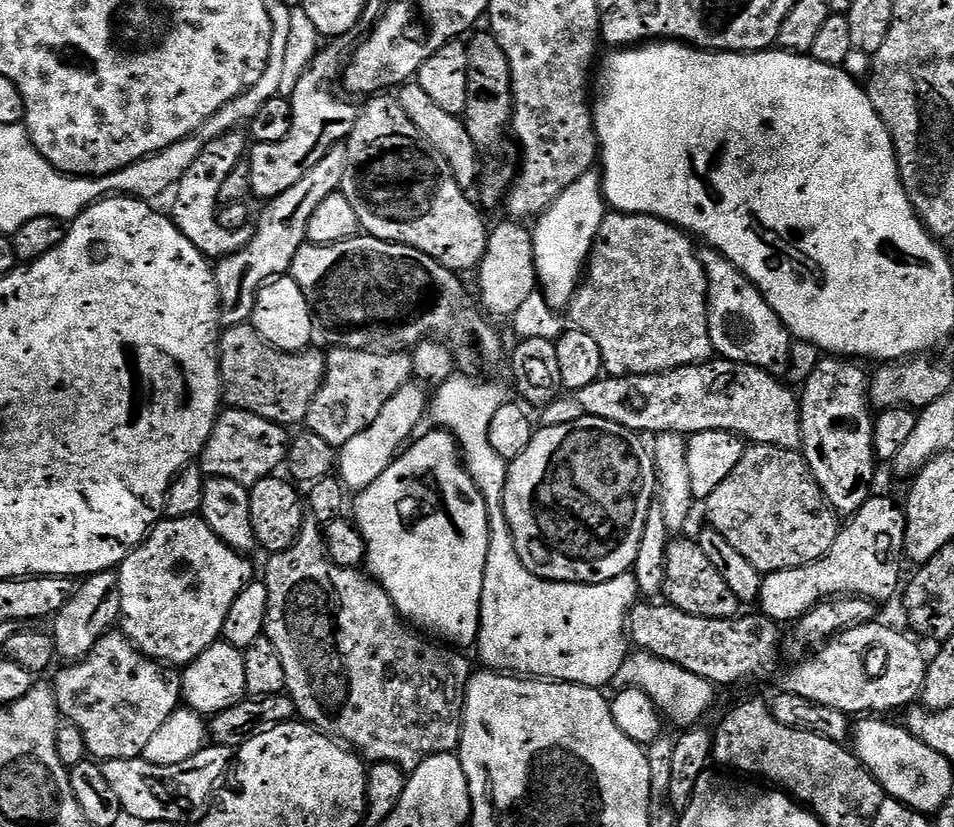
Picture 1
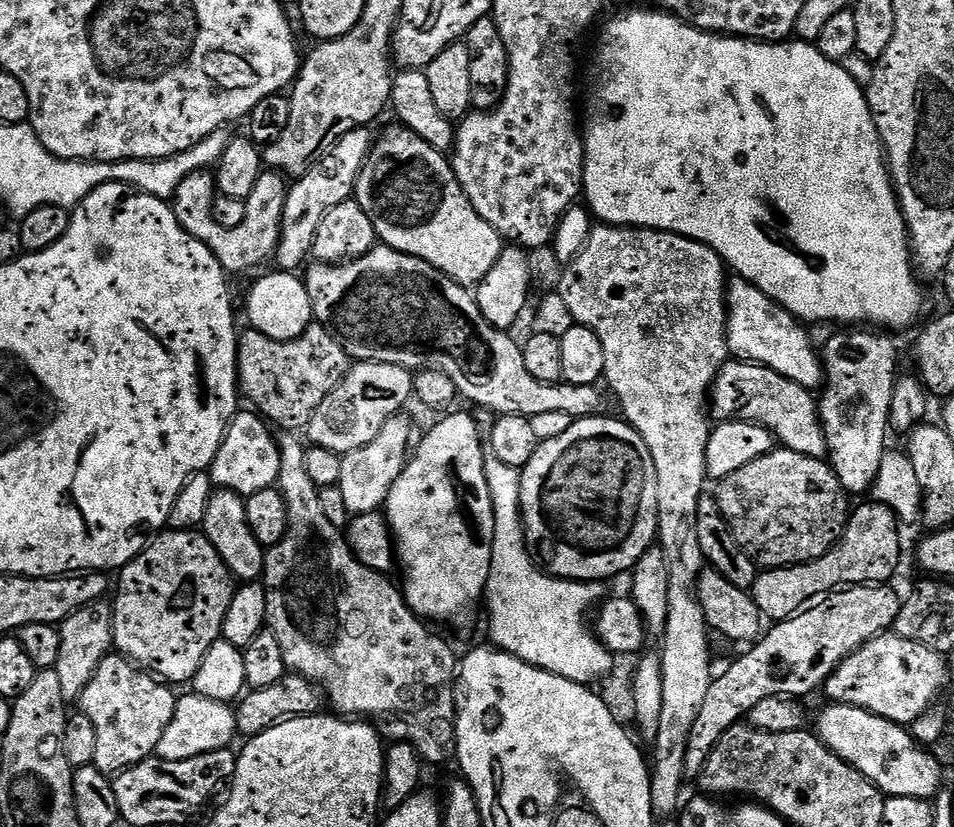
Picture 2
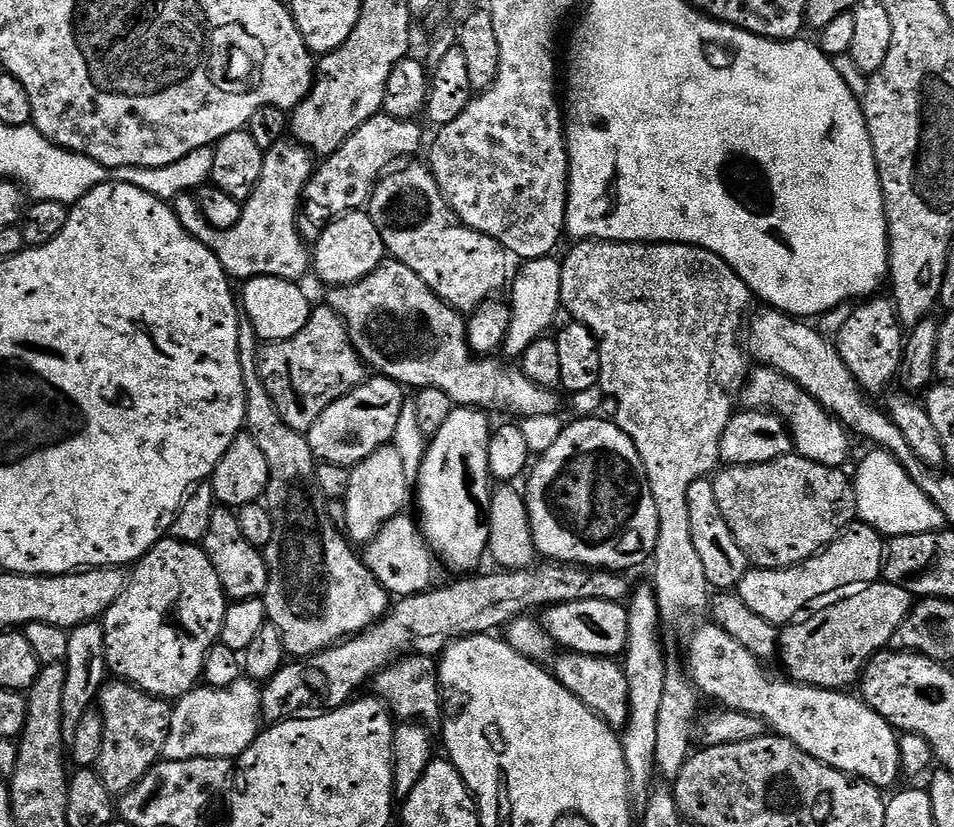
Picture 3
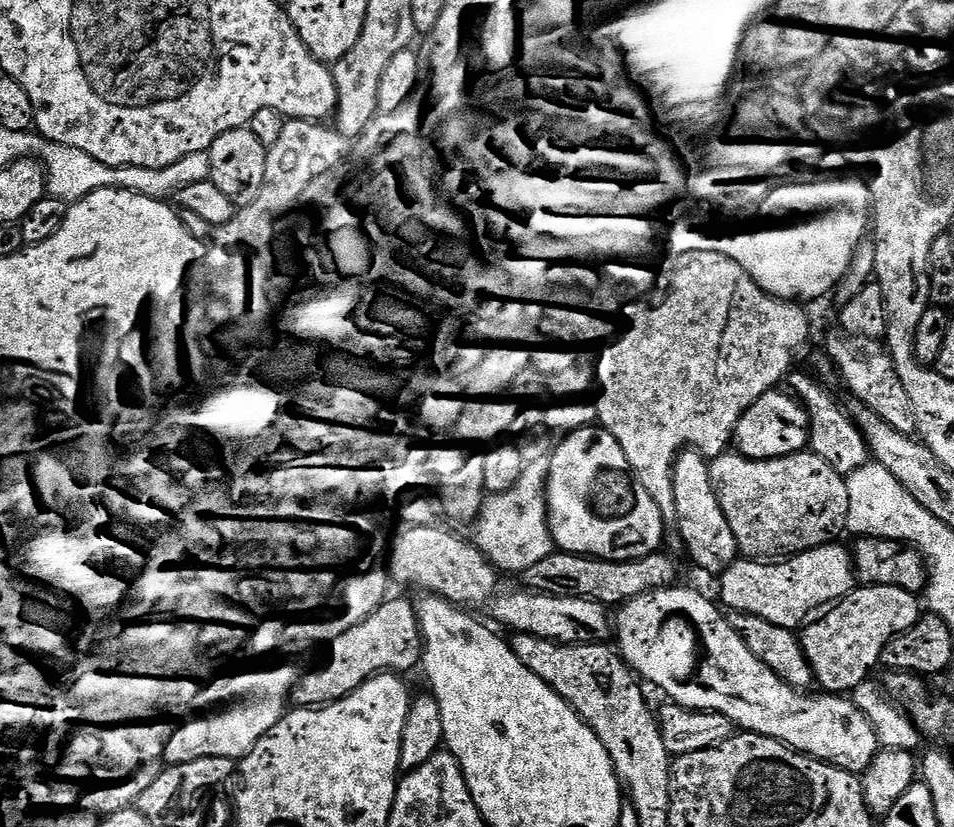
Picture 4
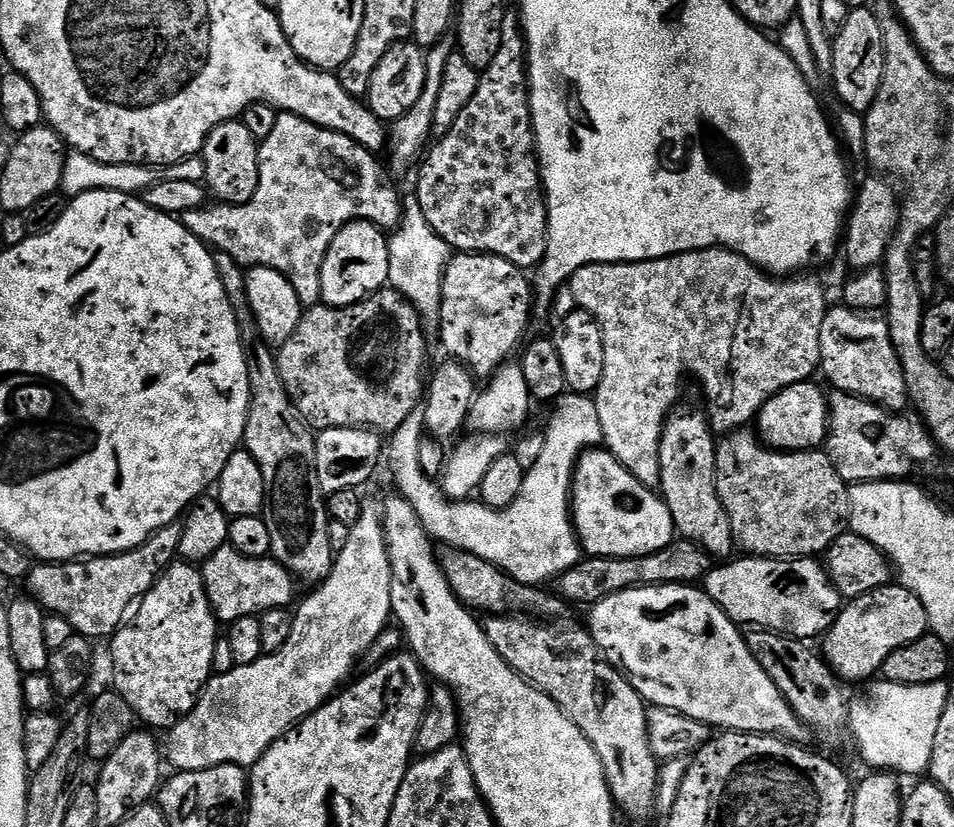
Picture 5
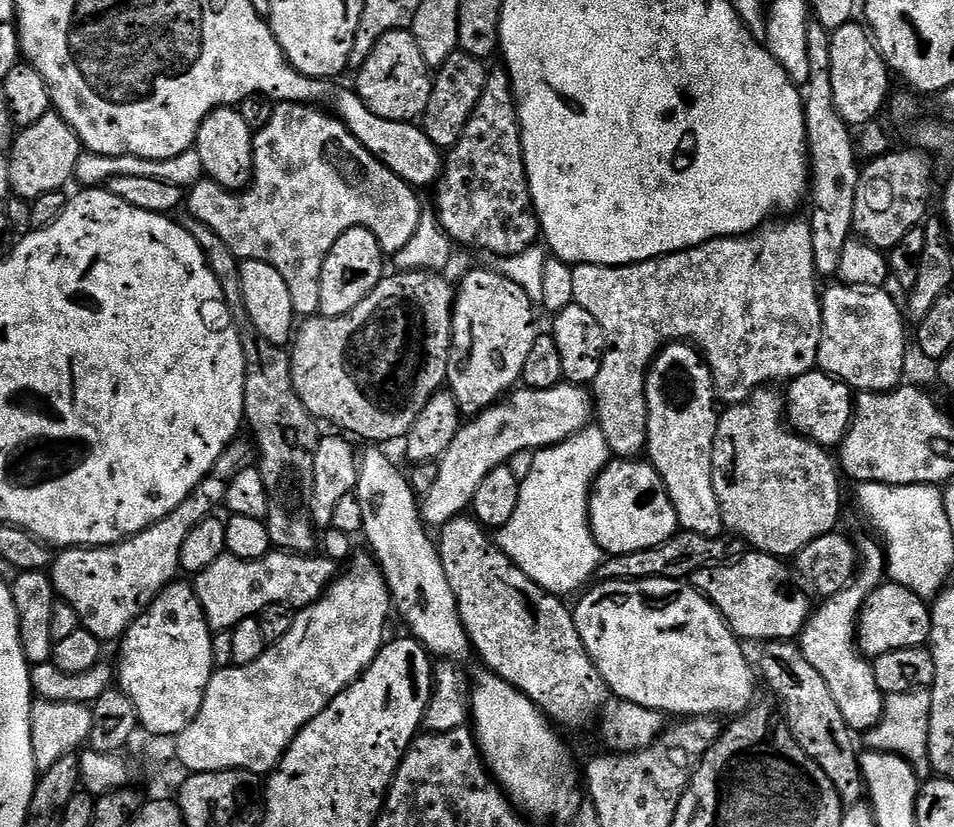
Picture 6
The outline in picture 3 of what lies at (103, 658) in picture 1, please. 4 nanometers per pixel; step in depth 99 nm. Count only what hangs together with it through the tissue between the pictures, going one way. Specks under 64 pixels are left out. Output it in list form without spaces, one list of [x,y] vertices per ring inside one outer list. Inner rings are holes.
[[[112,678],[100,689],[99,708],[104,726],[94,771],[111,796],[119,798],[138,786],[144,775],[163,757],[173,705],[126,680]]]

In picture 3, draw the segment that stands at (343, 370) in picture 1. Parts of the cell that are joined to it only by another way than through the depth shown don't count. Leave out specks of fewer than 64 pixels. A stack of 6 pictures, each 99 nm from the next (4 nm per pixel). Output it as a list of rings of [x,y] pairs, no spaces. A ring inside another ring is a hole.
[[[379,374],[365,379],[350,394],[338,398],[310,426],[306,433],[308,445],[317,461],[325,464],[340,464],[351,469],[353,464],[370,458],[378,449],[392,444],[392,435],[396,433],[398,418],[402,414],[402,406],[406,403],[406,392],[401,385],[387,376]]]

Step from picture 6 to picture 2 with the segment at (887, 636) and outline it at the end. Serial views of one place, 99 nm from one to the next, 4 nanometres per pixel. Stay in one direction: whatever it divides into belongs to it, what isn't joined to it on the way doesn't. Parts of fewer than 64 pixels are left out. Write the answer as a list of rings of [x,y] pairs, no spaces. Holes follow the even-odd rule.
[[[848,586],[837,590],[805,607],[790,617],[771,625],[772,629],[765,631],[747,650],[745,656],[740,656],[724,673],[717,675],[710,682],[710,690],[706,690],[706,699],[698,706],[697,718],[690,729],[686,743],[684,779],[688,782],[699,781],[702,770],[706,766],[706,758],[718,746],[722,734],[734,725],[741,723],[765,698],[805,698],[811,692],[819,693],[830,678],[830,674],[854,650],[858,650],[866,642],[876,636],[883,636],[895,625],[902,600],[888,589],[888,586]]]

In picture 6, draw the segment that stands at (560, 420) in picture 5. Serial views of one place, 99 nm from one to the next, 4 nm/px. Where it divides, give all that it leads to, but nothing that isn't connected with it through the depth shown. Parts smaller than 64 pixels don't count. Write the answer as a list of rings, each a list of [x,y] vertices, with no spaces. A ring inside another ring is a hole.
[[[599,426],[586,427],[562,442],[539,449],[530,474],[520,482],[518,506],[510,522],[495,533],[496,545],[545,593],[568,598],[600,571],[602,549],[592,533],[590,501],[592,486],[609,459],[606,434]]]

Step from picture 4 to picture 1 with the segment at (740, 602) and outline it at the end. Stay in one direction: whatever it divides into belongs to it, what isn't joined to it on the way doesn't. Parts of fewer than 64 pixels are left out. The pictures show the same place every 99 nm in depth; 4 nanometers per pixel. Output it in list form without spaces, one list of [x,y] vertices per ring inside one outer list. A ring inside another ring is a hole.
[[[873,494],[858,511],[855,516],[851,517],[841,527],[840,533],[836,535],[836,541],[828,554],[821,558],[821,560],[815,560],[813,564],[807,564],[806,566],[798,566],[797,568],[791,568],[790,570],[778,570],[777,572],[769,572],[760,581],[760,594],[758,597],[758,603],[760,603],[759,611],[765,616],[769,616],[771,620],[777,622],[785,622],[784,620],[792,620],[791,622],[798,622],[803,616],[808,613],[811,608],[815,608],[816,605],[824,603],[825,600],[833,598],[839,598],[841,596],[863,596],[866,600],[873,602],[881,602],[880,600],[888,600],[892,595],[899,593],[902,588],[902,580],[900,584],[900,563],[905,563],[906,553],[904,550],[904,535],[906,534],[906,512],[903,507],[900,508],[892,500],[887,500],[886,497],[880,496],[880,494]]]

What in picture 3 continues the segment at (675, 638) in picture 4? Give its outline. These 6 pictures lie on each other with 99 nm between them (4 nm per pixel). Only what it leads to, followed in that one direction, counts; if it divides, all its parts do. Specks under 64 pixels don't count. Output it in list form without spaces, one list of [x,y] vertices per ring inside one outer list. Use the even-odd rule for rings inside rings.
[[[715,622],[707,623],[688,640],[686,675],[695,684],[697,693],[701,697],[709,696],[710,699],[720,703],[717,705],[724,708],[733,708],[762,718],[775,735],[786,737],[815,760],[821,760],[826,766],[866,780],[869,784],[875,784],[881,790],[888,790],[888,787],[895,782],[896,775],[898,777],[901,775],[900,741],[897,729],[886,723],[872,707],[864,703],[859,695],[847,696],[849,693],[844,690],[810,688],[807,684],[798,684],[788,678],[775,680],[774,677],[764,673],[765,665],[758,662],[756,656],[750,650],[746,650],[746,646],[735,641],[726,629]]]

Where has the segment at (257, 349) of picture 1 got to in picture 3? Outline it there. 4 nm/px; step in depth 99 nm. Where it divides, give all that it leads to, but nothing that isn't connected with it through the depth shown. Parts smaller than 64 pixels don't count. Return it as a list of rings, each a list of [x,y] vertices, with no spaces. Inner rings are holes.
[[[327,306],[313,307],[306,326],[302,326],[302,330],[294,334],[294,338],[261,343],[256,353],[256,372],[262,378],[262,386],[266,386],[266,394],[270,394],[270,402],[274,402],[282,422],[286,422],[286,426],[296,432],[305,434],[310,430],[310,426],[314,426],[314,422],[318,422],[326,406],[353,392],[366,379],[365,362],[356,353],[356,348],[348,337],[348,328],[339,314]]]

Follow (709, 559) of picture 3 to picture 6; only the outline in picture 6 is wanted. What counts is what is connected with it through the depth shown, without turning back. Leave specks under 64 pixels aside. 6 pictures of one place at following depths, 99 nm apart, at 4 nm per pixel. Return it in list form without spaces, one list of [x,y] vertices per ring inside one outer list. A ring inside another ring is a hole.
[[[673,342],[661,348],[652,365],[648,367],[648,375],[644,378],[644,393],[646,394],[646,406],[648,407],[648,443],[646,445],[646,456],[651,467],[655,468],[656,475],[662,478],[664,490],[670,494],[672,509],[676,511],[676,517],[680,528],[685,532],[702,534],[703,536],[719,537],[725,531],[724,515],[718,502],[718,494],[714,494],[714,474],[712,473],[712,451],[714,450],[714,438],[716,437],[716,421],[718,419],[718,393],[716,383],[712,380],[712,367],[708,365],[699,348],[688,342]]]

